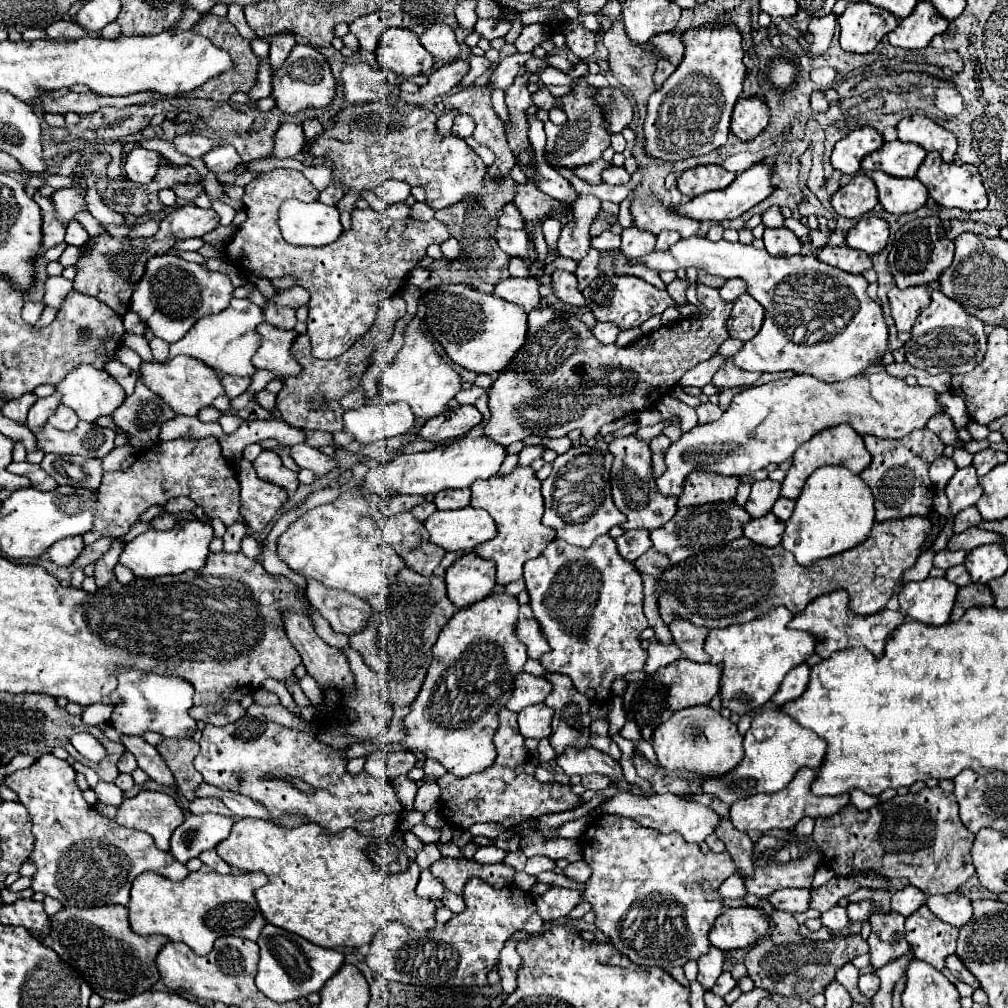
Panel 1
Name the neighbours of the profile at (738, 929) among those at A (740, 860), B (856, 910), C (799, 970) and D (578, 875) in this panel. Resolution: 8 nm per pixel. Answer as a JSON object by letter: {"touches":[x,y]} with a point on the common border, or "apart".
{"A":"apart","B":"apart","C":{"touches":[759,939]},"D":"apart"}

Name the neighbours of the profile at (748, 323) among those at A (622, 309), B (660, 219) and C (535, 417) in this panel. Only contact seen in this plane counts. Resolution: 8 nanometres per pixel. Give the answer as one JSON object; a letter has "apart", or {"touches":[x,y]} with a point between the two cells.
{"A":"apart","B":"apart","C":{"touches":[727,319]}}

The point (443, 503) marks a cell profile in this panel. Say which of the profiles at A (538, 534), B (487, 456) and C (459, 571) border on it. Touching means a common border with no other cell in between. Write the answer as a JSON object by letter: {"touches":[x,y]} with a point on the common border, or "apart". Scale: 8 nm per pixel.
{"A":{"touches":[470,496]},"B":{"touches":[451,488]},"C":"apart"}

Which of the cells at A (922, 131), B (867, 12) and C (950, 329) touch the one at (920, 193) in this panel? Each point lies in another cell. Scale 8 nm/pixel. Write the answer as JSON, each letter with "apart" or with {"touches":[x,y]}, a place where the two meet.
{"A":"apart","B":"apart","C":"apart"}

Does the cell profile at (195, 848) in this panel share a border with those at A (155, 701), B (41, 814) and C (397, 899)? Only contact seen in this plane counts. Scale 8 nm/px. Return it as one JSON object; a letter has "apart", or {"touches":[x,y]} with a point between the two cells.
{"A":"apart","B":{"touches":[177,859]},"C":{"touches":[227,835]}}

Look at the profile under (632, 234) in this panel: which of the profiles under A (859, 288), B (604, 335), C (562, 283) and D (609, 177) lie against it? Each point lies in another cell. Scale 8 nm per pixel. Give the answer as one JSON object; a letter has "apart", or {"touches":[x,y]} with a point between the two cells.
{"A":{"touches":[640,256]},"B":"apart","C":"apart","D":"apart"}

